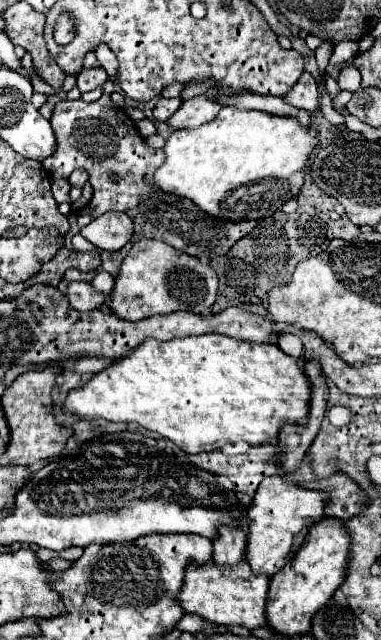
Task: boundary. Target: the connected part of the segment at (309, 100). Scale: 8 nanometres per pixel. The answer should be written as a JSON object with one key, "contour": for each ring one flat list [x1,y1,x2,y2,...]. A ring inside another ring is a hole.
{"contour":[[302,72,300,80,296,82,296,88,292,88,292,92,284,100,296,108,316,112,318,110,318,94,316,94,314,76,310,72]]}

